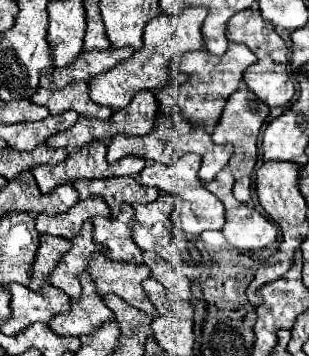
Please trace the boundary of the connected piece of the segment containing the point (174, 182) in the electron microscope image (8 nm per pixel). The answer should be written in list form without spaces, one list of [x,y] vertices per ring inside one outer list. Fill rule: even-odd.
[[[189,153],[171,165],[147,163],[145,169],[137,175],[139,183],[169,183],[169,187],[167,187],[169,193],[173,193],[179,201],[175,205],[179,209],[179,219],[181,219],[181,227],[183,227],[187,241],[195,241],[199,237],[199,233],[205,229],[221,229],[221,225],[225,223],[225,209],[223,209],[221,201],[213,193],[209,193],[203,187],[205,183],[201,183],[197,177],[199,165],[201,165],[201,157]]]

